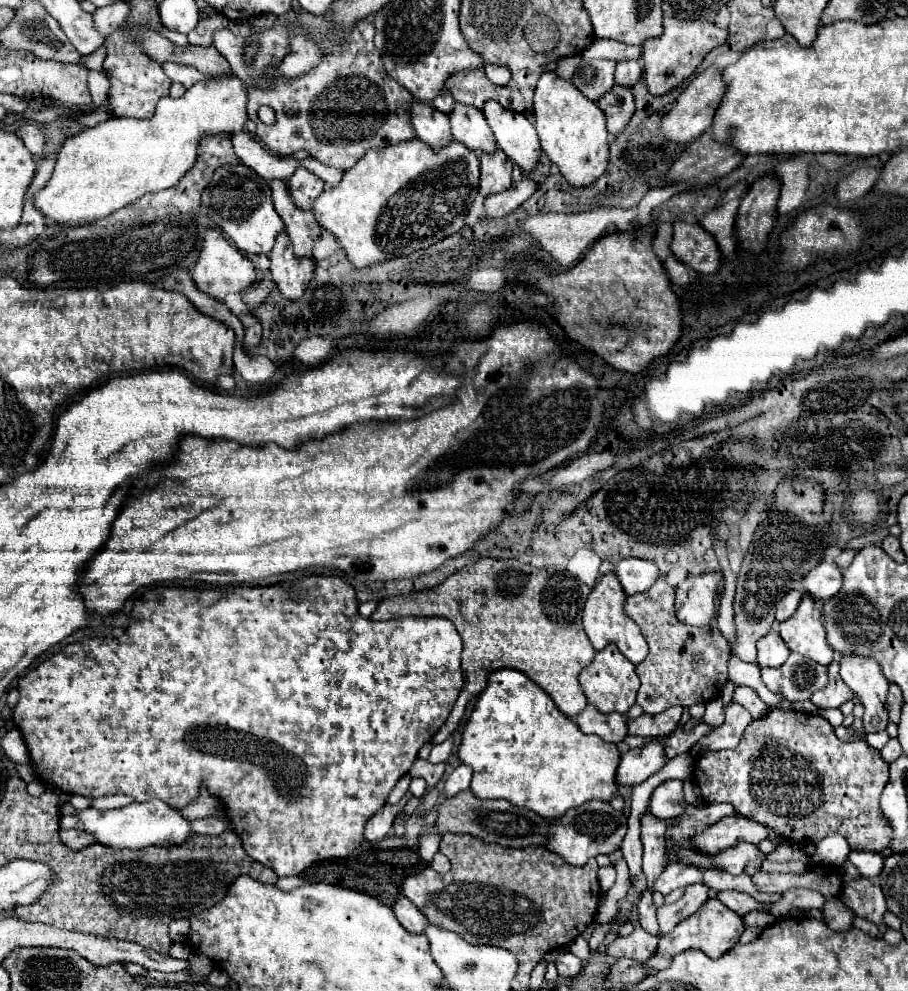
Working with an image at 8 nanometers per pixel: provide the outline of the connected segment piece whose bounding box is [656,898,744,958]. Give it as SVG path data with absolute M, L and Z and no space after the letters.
M708 898L708 902L704 902L702 908L698 908L698 912L694 912L690 918L682 920L682 922L678 922L678 926L674 926L674 930L670 934L660 936L656 954L658 956L676 956L684 950L698 948L698 950L706 952L710 958L718 958L738 942L742 932L744 932L742 918L738 914L734 914L732 910L728 910L726 906L722 906L722 902L718 902L718 898Z

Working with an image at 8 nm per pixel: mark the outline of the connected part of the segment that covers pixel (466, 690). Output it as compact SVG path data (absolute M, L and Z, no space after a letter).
M484 558L474 564L474 574L462 570L446 578L436 588L382 600L370 618L390 620L400 616L442 616L452 620L462 636L464 686L448 720L432 738L432 744L440 744L454 733L464 716L466 704L478 696L484 686L488 686L488 676L498 668L524 672L530 680L542 686L556 706L568 716L576 716L584 710L588 702L586 694L582 694L578 674L596 654L580 624L580 612L588 594L590 588L578 578L568 576L568 572L536 568L520 564L518 560Z

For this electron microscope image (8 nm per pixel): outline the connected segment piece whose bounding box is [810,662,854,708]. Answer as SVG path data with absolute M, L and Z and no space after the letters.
M832 662L832 664L828 666L828 672L830 672L830 682L828 682L828 686L826 686L824 690L816 692L816 694L810 698L816 706L822 706L822 708L838 708L842 702L854 698L854 696L850 694L850 688L842 682L838 670L840 670L840 664L838 664L838 662Z

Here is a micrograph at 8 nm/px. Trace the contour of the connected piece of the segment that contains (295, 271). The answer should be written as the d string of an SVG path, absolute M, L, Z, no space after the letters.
M280 234L270 252L270 272L282 296L288 300L298 300L312 278L314 260L298 258L290 246L290 238Z

